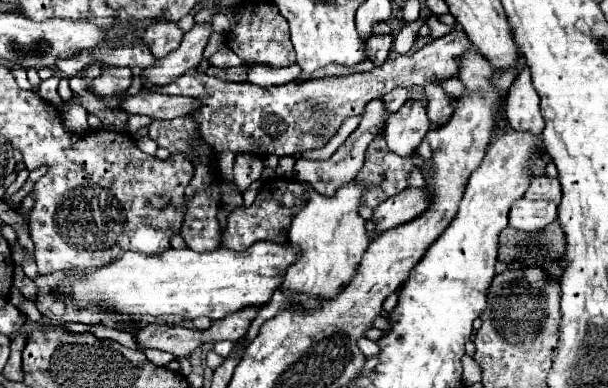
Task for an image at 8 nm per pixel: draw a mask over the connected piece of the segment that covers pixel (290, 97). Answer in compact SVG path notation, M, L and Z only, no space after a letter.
M456 28L458 32L450 32L438 40L434 40L432 44L426 44L424 48L420 48L418 52L410 54L410 56L400 56L400 54L390 54L388 60L382 66L374 66L370 72L354 72L350 76L338 76L338 78L322 78L322 80L308 80L308 82L288 82L282 86L254 86L250 82L224 82L220 78L212 78L196 68L190 68L188 72L184 72L182 76L178 76L174 82L166 84L166 86L154 86L154 84L146 84L148 90L154 92L165 93L169 95L180 95L193 97L204 100L206 104L196 112L196 116L192 114L194 122L198 124L198 134L212 144L212 148L220 154L220 152L248 152L254 156L266 156L266 154L276 154L276 156L300 156L304 150L312 150L312 148L320 148L324 146L324 140L318 136L334 136L341 126L342 122L348 116L358 116L364 110L364 104L374 100L374 98L382 98L384 94L392 92L394 88L400 88L404 84L432 84L434 82L434 90L442 92L438 88L438 82L450 76L456 76L458 72L458 64L454 58L458 58L460 54L466 52L466 48L470 48L470 40L464 34L462 28Z

